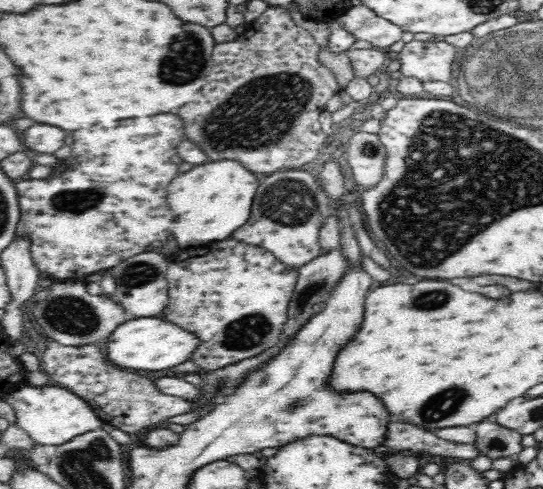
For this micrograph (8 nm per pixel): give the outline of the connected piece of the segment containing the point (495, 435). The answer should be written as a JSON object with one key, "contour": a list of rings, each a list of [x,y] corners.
{"contour":[[[483,420],[471,425],[475,429],[474,444],[479,450],[478,454],[487,456],[491,460],[496,458],[515,457],[523,450],[520,432],[501,426],[497,422]]]}

